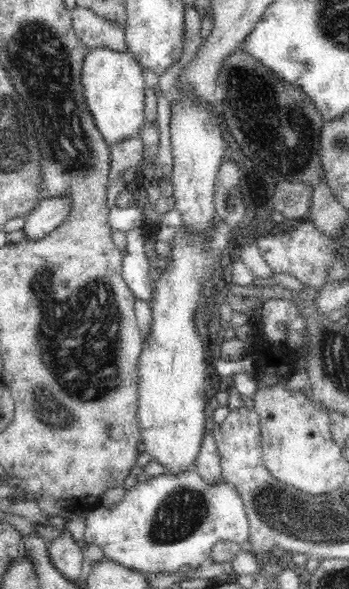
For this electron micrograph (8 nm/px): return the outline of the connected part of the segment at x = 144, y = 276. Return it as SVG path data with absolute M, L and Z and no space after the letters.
M132 229L127 232L127 250L122 262L122 276L130 290L139 300L150 303L156 292L156 280L148 276L150 270L150 259L144 250L147 237L141 229Z

